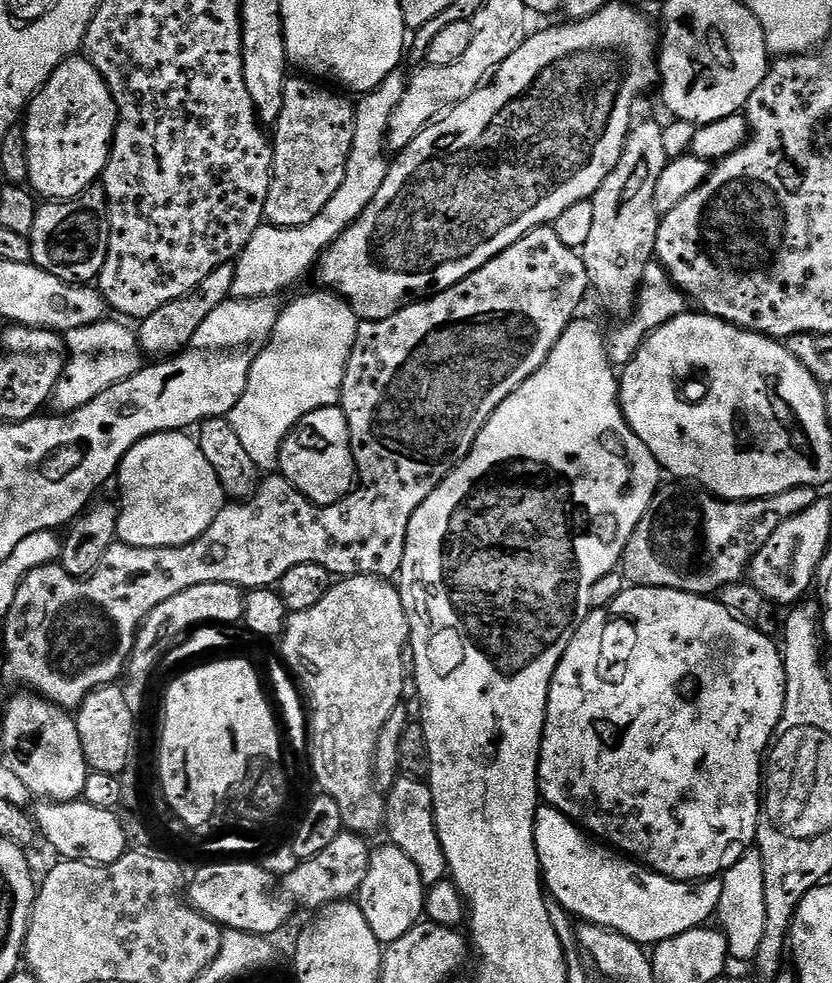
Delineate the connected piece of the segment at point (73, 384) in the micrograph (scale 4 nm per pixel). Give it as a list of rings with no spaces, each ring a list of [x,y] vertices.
[[[105,318],[96,324],[78,326],[78,330],[66,333],[66,359],[62,378],[58,378],[58,386],[54,386],[50,401],[57,413],[72,412],[86,406],[86,402],[110,390],[110,386],[118,386],[118,382],[126,382],[126,378],[140,372],[142,353],[137,333],[133,329],[131,332],[127,323],[116,320]]]

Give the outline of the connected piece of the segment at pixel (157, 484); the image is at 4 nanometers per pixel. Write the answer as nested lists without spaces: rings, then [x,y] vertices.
[[[187,431],[159,432],[142,438],[128,453],[120,459],[118,481],[120,480],[120,525],[116,531],[119,543],[135,548],[181,548],[194,542],[218,518],[223,510],[226,497],[214,466],[202,454],[199,439],[192,440]]]

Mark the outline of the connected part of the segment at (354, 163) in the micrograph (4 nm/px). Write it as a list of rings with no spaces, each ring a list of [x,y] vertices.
[[[403,71],[392,72],[374,89],[363,97],[362,104],[362,142],[353,148],[346,162],[346,178],[342,178],[342,186],[318,218],[306,222],[306,226],[293,228],[273,228],[262,226],[250,238],[235,261],[236,273],[232,296],[241,300],[252,300],[256,296],[276,296],[283,288],[296,284],[308,271],[317,267],[322,253],[332,245],[341,234],[374,202],[374,194],[386,182],[388,165],[390,163],[388,148],[388,123],[390,114],[398,102],[402,102],[402,94],[406,83]]]

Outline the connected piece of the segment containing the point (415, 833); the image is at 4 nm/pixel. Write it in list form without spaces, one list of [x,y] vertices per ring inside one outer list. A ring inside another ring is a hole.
[[[401,775],[394,786],[386,794],[388,814],[386,832],[390,844],[402,850],[414,862],[425,886],[437,884],[449,875],[446,854],[442,850],[442,842],[438,838],[434,812],[432,789],[423,779],[415,776]]]

